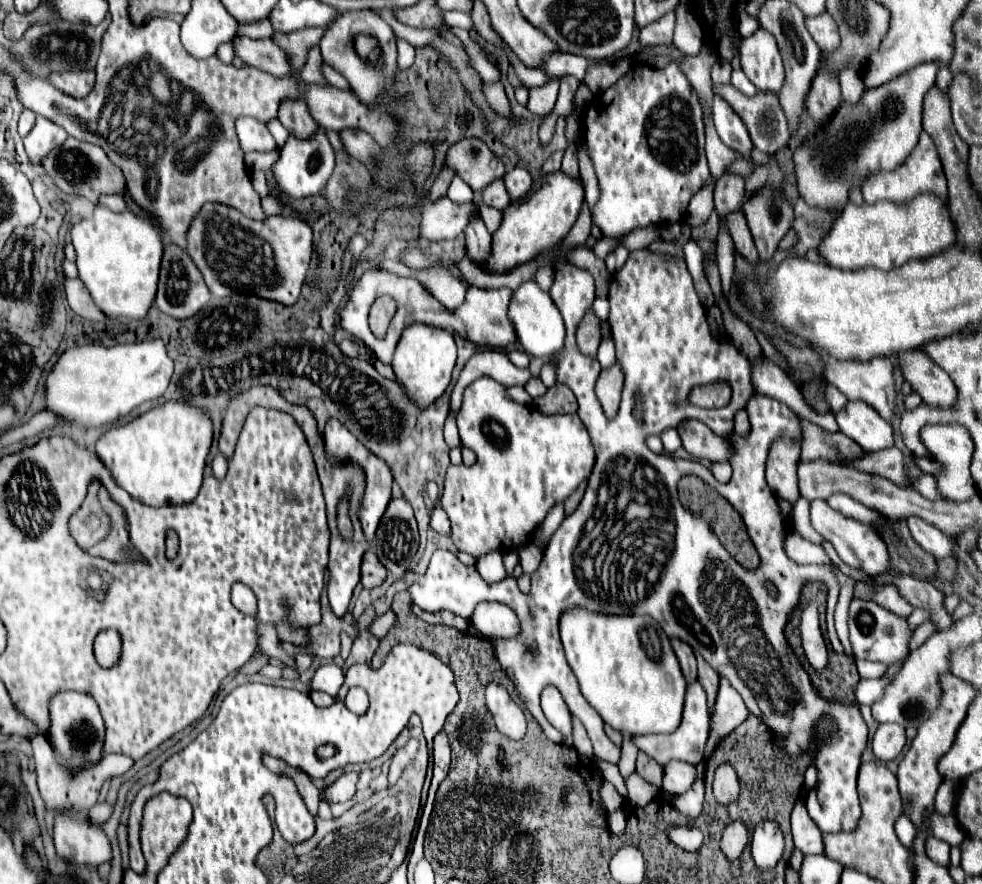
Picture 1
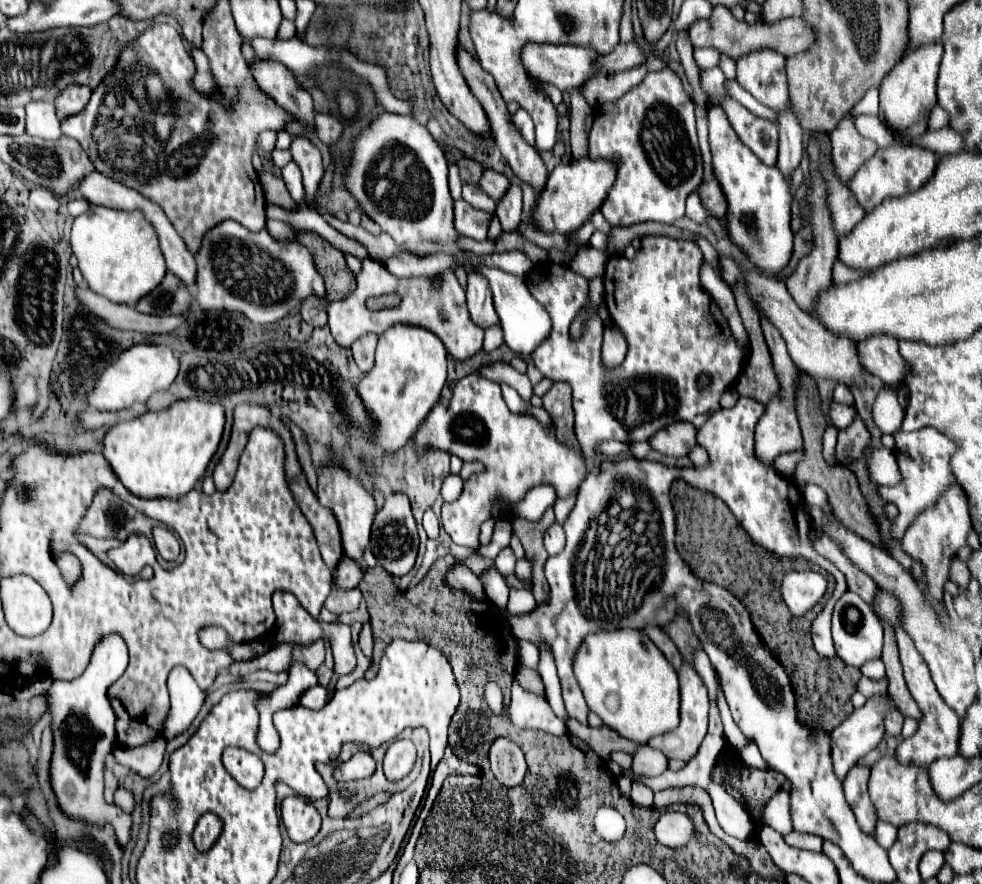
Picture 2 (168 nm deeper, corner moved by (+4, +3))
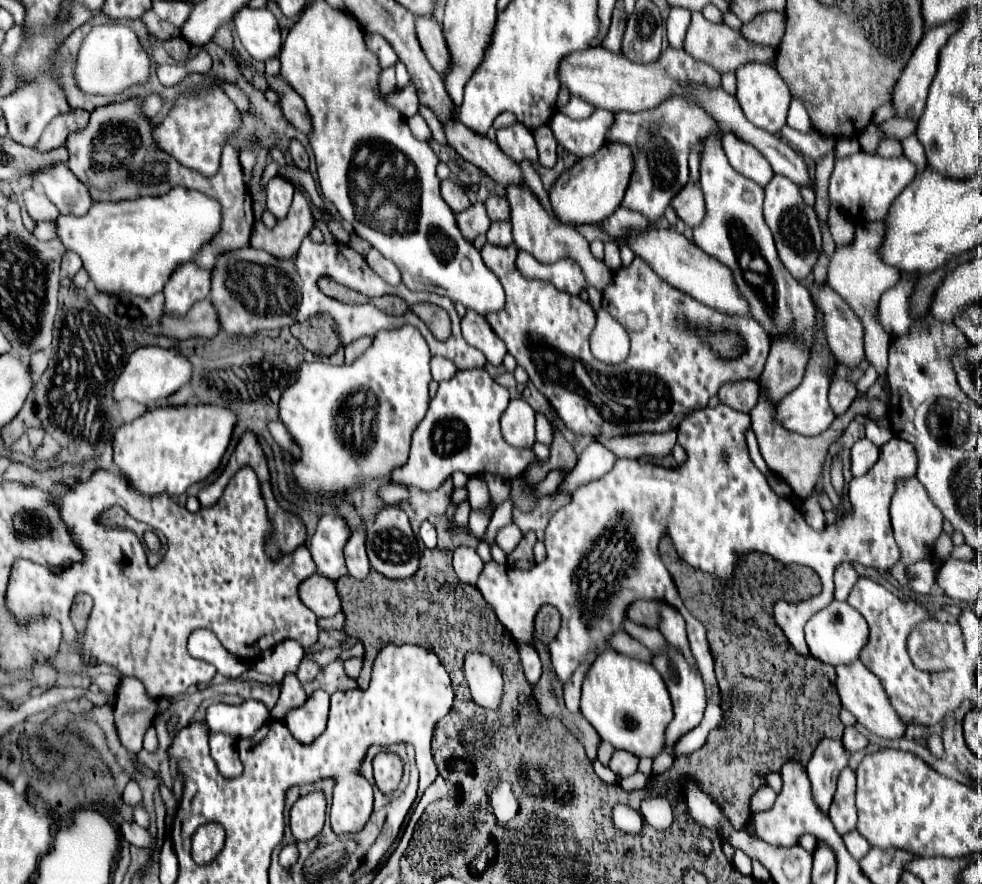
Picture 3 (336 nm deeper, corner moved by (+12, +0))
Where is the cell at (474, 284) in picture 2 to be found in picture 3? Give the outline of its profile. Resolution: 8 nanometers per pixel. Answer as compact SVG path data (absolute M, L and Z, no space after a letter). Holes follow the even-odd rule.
M466 310L462 318L462 336L470 346L482 350L490 364L502 364L502 358L506 354L504 342L496 336L496 332L492 332L492 326L482 314Z

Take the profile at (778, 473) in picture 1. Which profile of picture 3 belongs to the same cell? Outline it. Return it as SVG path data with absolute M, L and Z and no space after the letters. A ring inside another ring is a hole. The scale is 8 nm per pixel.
M768 394L760 396L758 404L750 412L750 418L754 422L752 432L756 434L756 440L758 440L758 446L760 446L760 452L762 452L762 458L766 460L766 464L774 472L778 472L792 486L792 490L798 496L804 496L804 498L808 498L812 494L812 490L822 474L822 464L824 464L830 444L846 430L850 420L858 414L869 415L874 420L880 420L886 415L886 406L880 400L876 398L856 399L848 408L848 412L838 416L826 432L822 432L818 436L800 436L798 432L788 432L786 428L780 428L780 424L776 424L776 420L772 420L772 416L776 416L776 408L778 408L778 404L772 404L772 400L768 400Z

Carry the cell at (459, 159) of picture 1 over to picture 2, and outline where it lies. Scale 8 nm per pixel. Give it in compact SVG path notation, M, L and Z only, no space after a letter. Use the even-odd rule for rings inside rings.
M486 169L482 179L480 179L480 189L488 197L492 197L494 201L500 201L504 197L504 193L508 191L508 187L510 187L510 181L504 175L500 175L500 173L492 171L492 169Z

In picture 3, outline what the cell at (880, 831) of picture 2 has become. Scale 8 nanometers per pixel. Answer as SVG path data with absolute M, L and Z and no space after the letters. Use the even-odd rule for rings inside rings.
M850 832L850 834L846 834L844 836L844 844L846 844L846 848L848 848L848 852L854 856L854 858L864 858L866 854L868 854L868 850L872 848L870 844L868 844L868 840L864 840L864 836L860 836L860 832Z

